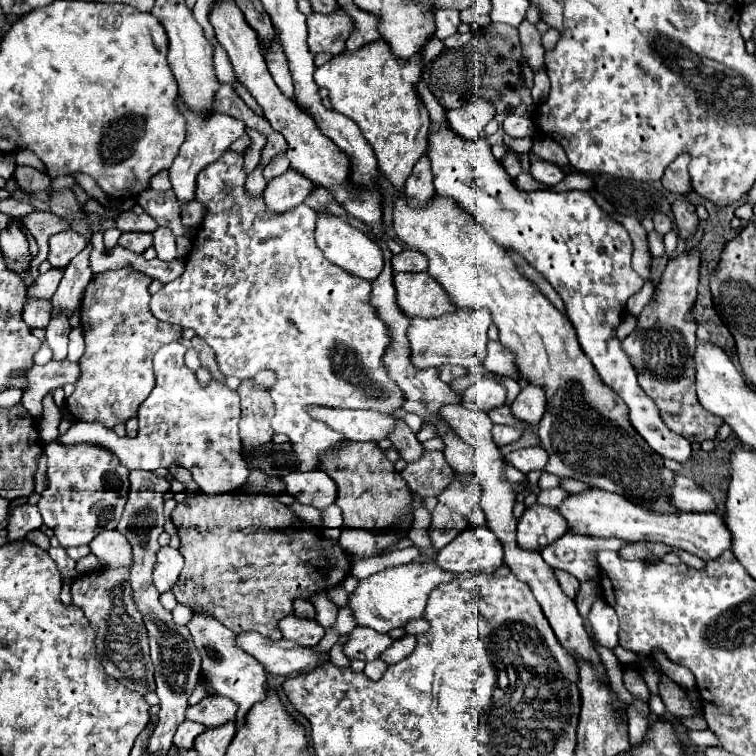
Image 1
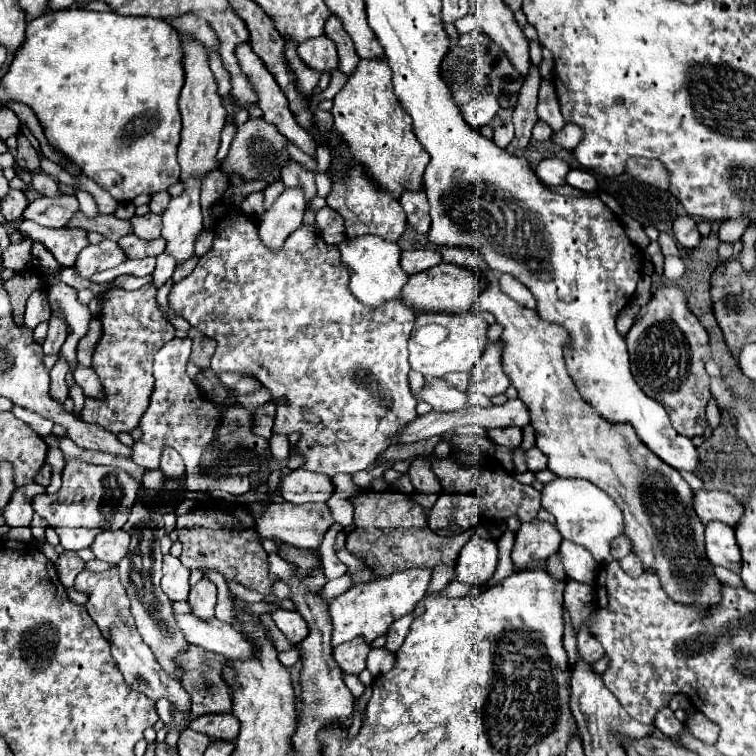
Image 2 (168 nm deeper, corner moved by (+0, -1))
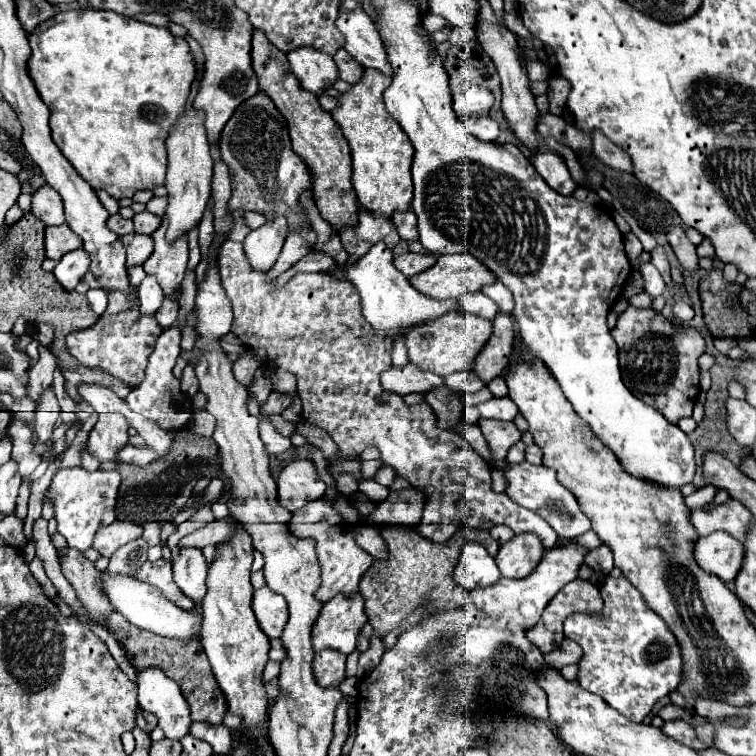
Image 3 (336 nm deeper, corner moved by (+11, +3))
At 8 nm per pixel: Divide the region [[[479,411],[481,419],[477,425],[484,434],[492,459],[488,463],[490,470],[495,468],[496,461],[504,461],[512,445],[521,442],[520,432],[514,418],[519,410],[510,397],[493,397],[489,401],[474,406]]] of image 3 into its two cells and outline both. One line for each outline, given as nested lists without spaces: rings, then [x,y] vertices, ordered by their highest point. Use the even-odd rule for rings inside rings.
[[[493,397],[489,401],[474,406],[479,411],[481,418],[495,419],[502,421],[513,421],[519,410],[516,403],[510,397]]]
[[[481,418],[477,423],[488,445],[492,459],[488,463],[490,470],[495,468],[496,461],[504,461],[512,445],[521,442],[523,433],[520,432],[513,421],[502,421]]]

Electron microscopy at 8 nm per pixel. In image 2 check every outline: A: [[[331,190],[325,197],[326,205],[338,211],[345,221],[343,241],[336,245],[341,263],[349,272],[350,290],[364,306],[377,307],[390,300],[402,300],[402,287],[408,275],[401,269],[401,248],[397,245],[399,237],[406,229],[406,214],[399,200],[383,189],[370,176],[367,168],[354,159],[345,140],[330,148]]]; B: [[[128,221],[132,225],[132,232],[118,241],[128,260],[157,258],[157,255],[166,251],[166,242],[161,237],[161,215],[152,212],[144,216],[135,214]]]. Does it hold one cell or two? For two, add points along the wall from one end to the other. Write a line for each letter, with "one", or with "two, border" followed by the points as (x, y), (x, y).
A: two, border (346, 236), (353, 237), (361, 234), (372, 234), (395, 242)
B: two, border (132, 233), (147, 240), (160, 237)

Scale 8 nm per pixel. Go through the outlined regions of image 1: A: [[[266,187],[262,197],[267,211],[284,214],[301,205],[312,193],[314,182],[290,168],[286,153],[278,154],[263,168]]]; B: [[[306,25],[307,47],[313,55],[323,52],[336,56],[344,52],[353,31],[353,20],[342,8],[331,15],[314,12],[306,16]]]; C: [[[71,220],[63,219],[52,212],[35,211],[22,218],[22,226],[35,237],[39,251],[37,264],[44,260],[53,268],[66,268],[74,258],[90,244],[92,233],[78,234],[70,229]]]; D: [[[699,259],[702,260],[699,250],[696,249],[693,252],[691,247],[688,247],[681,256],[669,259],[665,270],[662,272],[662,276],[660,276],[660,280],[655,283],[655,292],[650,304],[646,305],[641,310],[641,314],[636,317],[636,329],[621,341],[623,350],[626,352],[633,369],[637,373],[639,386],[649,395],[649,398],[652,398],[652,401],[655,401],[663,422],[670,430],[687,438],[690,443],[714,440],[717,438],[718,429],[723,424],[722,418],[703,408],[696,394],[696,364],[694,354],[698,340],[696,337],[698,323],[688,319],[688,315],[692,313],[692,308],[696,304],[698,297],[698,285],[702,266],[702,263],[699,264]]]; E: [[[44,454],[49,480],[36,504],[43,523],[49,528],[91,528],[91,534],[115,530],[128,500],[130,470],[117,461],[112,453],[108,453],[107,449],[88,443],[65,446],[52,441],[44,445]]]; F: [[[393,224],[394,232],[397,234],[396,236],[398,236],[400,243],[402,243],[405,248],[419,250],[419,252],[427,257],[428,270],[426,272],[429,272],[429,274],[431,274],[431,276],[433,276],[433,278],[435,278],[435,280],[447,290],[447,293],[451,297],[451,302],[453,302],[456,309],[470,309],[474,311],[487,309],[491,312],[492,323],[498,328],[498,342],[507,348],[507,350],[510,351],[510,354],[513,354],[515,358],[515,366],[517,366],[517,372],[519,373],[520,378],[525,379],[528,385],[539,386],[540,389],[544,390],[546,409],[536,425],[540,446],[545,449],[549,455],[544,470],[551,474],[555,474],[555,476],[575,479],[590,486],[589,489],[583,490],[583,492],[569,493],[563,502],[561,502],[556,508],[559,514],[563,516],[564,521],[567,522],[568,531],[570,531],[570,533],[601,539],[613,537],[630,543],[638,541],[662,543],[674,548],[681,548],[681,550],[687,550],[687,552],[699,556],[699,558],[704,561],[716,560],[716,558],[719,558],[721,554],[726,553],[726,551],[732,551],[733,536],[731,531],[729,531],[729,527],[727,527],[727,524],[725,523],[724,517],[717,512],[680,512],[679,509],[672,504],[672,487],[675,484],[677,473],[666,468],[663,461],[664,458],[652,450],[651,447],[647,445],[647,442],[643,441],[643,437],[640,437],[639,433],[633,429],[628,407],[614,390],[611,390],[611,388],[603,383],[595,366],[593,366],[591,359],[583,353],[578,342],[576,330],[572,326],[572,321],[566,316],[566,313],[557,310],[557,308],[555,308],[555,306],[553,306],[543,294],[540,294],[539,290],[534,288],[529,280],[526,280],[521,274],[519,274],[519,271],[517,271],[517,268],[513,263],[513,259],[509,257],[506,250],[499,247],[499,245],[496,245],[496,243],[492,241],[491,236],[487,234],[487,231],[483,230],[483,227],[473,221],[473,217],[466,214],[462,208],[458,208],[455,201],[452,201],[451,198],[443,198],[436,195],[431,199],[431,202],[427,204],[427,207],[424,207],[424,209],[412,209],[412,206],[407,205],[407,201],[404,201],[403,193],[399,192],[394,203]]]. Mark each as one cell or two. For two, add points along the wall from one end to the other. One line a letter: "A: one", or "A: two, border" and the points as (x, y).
A: two, border (289, 166), (278, 175), (266, 183)
B: one
C: two, border (69, 229), (55, 233), (48, 240), (47, 259)
D: one
E: one
F: two, border (590, 487), (601, 487), (618, 493), (635, 504), (654, 511), (680, 512)

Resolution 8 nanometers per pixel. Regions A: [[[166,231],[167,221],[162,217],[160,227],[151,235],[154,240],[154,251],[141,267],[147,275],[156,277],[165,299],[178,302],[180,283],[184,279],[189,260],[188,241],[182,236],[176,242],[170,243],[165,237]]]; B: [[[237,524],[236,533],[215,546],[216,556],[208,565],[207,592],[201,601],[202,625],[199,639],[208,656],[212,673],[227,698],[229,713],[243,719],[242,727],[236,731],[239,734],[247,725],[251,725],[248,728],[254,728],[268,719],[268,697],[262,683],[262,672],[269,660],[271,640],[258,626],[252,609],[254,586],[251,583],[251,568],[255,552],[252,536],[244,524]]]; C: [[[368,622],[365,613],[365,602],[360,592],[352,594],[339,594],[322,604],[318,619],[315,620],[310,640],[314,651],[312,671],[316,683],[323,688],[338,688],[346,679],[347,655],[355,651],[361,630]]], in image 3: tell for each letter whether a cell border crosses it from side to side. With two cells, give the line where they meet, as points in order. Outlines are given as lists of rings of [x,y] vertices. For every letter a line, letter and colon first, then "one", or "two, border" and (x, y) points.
A: one
B: one
C: two, border (314, 653), (323, 648), (331, 648), (346, 656)

